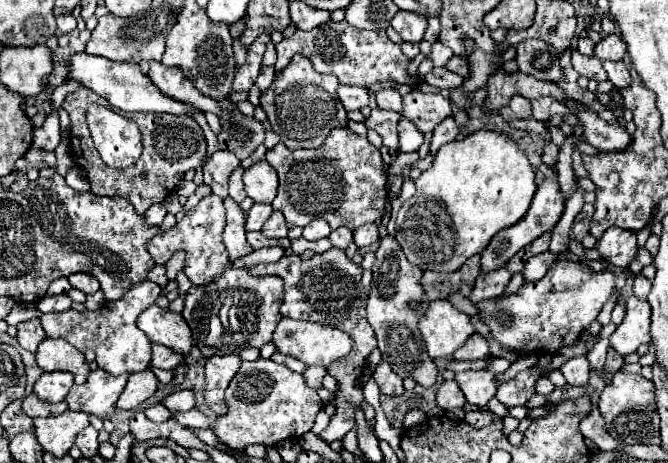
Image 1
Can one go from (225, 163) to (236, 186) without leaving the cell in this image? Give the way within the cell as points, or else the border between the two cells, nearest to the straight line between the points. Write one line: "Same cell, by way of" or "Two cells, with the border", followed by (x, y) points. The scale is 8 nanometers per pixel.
Two cells, with the border (229, 196), (228, 191), (230, 175), (234, 172), (234, 169), (237, 169), (239, 166), (241, 166)

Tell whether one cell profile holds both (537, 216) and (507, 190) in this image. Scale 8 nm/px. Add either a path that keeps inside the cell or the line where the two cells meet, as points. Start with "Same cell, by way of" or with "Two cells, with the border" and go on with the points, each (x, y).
Two cells, with the border (481, 254), (488, 246), (488, 243), (491, 243), (491, 240), (501, 230), (515, 226), (529, 211), (538, 183)

